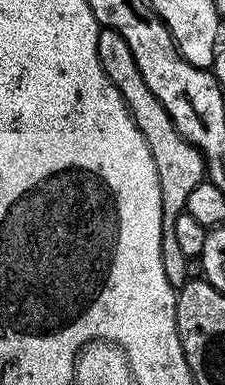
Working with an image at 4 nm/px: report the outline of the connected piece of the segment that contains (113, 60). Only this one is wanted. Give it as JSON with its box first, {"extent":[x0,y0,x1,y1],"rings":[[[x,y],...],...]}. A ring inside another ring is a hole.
{"extent":[96,27,206,287],"rings":[[[102,27],[96,39],[96,55],[100,59],[100,67],[104,67],[104,75],[120,91],[130,112],[131,119],[136,123],[140,135],[144,135],[144,143],[148,143],[148,151],[152,151],[152,163],[156,163],[156,175],[160,179],[160,203],[162,204],[162,262],[164,275],[168,275],[168,283],[181,287],[188,280],[188,258],[180,251],[176,243],[176,219],[181,215],[188,203],[188,195],[206,177],[206,164],[200,151],[172,123],[168,111],[164,111],[164,103],[148,91],[148,83],[144,83],[144,75],[140,75],[140,67],[136,67],[136,59],[132,59],[132,47],[124,43],[120,31]]]}

